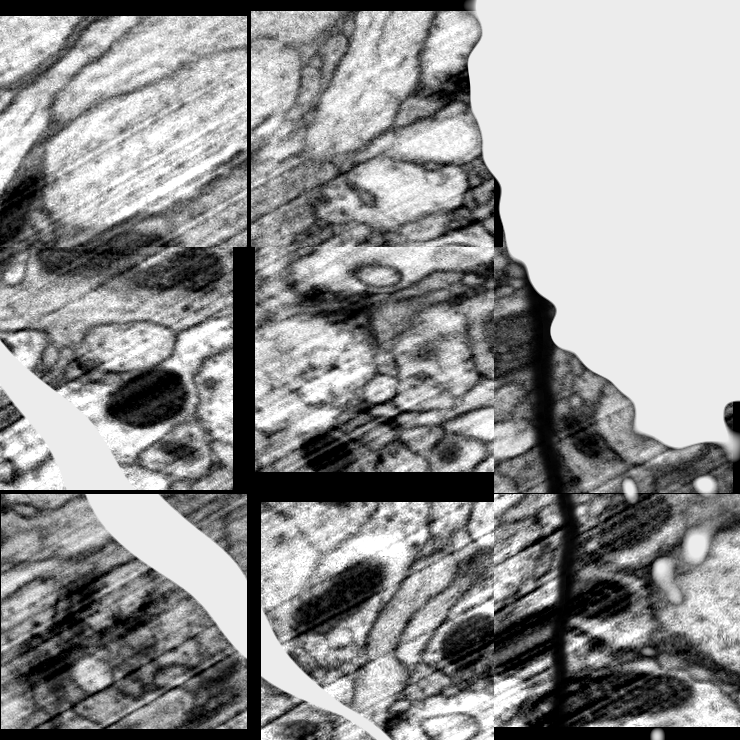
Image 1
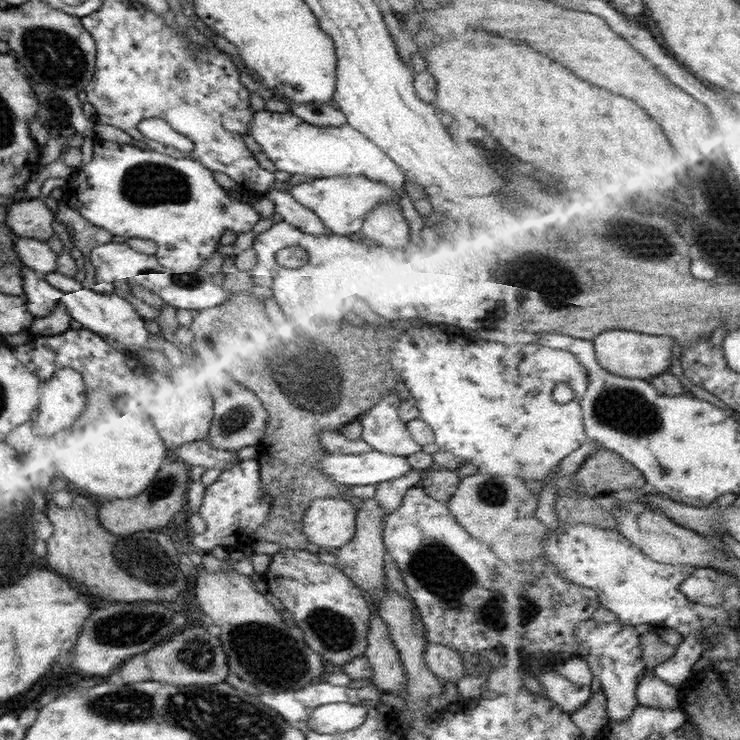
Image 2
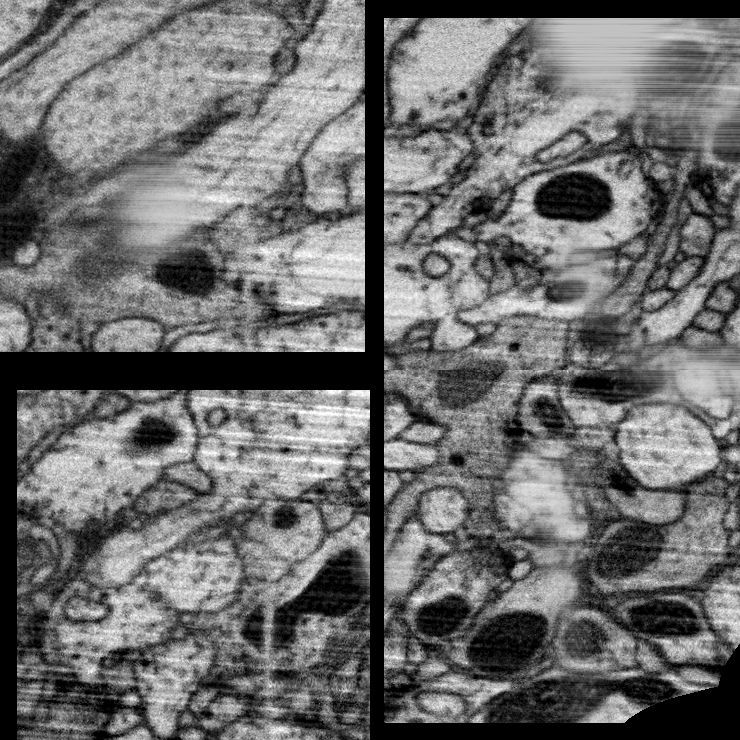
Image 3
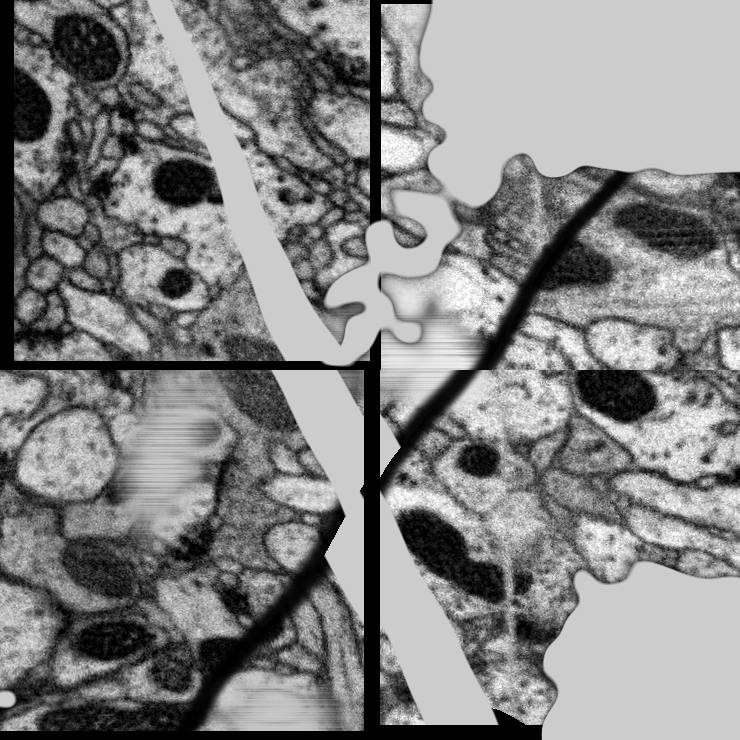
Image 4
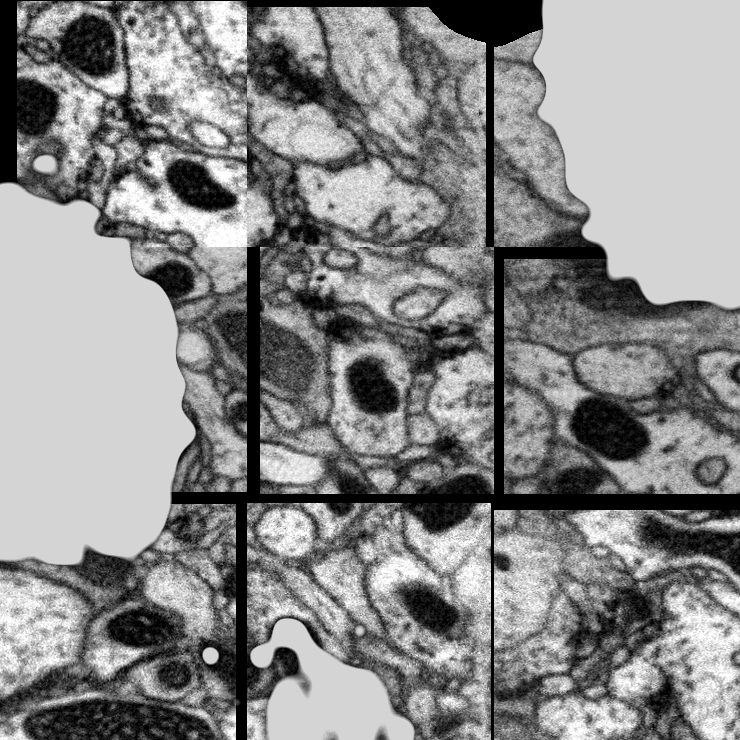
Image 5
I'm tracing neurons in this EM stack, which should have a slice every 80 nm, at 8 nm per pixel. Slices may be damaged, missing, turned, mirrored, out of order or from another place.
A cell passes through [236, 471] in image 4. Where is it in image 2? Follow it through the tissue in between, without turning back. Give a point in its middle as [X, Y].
[311, 378]

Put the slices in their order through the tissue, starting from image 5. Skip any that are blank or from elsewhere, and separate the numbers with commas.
5, 1, 4, 2, 3

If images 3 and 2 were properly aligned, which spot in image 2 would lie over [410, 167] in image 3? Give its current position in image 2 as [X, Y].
[318, 154]

